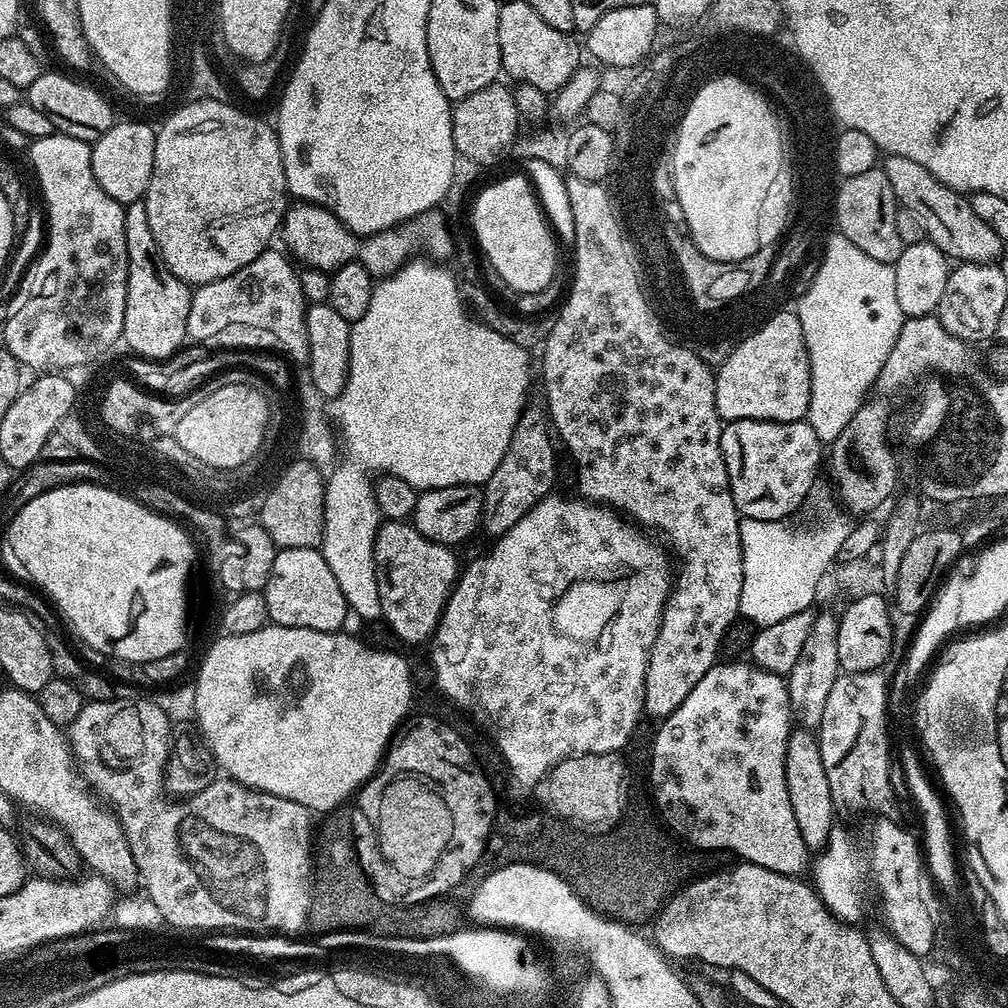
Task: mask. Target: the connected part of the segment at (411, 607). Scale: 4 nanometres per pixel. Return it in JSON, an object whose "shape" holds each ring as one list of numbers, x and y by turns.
{"shape":[[384,520,381,525,376,532,376,541,370,545,370,551,378,578,378,598,382,598,383,623,386,622,392,627,393,634,402,643,427,645,436,632,448,595,451,594,458,579,456,556,452,553,455,551,449,545,439,544,418,534,418,530,412,527,411,523,402,520]]}

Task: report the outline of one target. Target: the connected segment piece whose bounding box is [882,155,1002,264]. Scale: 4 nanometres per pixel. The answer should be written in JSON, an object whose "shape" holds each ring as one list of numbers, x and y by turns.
{"shape":[[885,155,882,167,890,186,894,189,900,208,910,210,922,222,924,234,938,250,956,262,990,264,999,261,1002,242,978,214,974,214,972,201,965,193,955,192,950,186,938,182,926,166,918,166,911,158]]}

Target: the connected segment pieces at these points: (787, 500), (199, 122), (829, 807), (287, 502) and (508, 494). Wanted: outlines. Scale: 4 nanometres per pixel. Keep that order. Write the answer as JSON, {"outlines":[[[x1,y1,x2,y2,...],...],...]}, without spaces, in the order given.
{"outlines":[[[807,419,794,422,773,420,730,420,720,429,720,449,726,462,726,474,734,506,741,517,750,520,784,522,804,504,804,499,816,484,816,475,822,472,822,442,809,426]],[[200,100,192,103,183,103,169,114,164,125,156,128,156,145,154,146,154,170,150,174,150,186,146,190,142,203,146,206,146,218,150,221,150,230,154,234,154,242,160,251,160,259,164,265,189,286,209,284,218,278,226,278,242,266,250,266,258,254,269,251,272,235,281,231,284,214,290,207,290,197,286,186,286,174,282,166,280,140,276,137,275,127,240,108,235,108,232,102]],[[801,726,791,729,785,754,785,780,802,841,809,850,823,848,832,833,832,819,838,816,838,809,832,801,830,782,826,782,826,766,822,766,820,742,815,731]],[[295,461,288,475,281,480,280,486,265,505,264,519,260,525,270,534,281,548,314,548,319,549,320,539,324,533,324,511,320,509,320,477,309,467,309,463]],[[532,410,525,411,516,423,512,441,502,462,498,462,498,470,494,470,488,483,483,485,484,505,480,522,483,531,489,532,489,537,495,538,510,530,510,526,514,526,518,518,526,515,536,503,553,491,552,483,556,480,556,452,552,449,553,437,550,435,549,425,545,417,541,416]]]}

